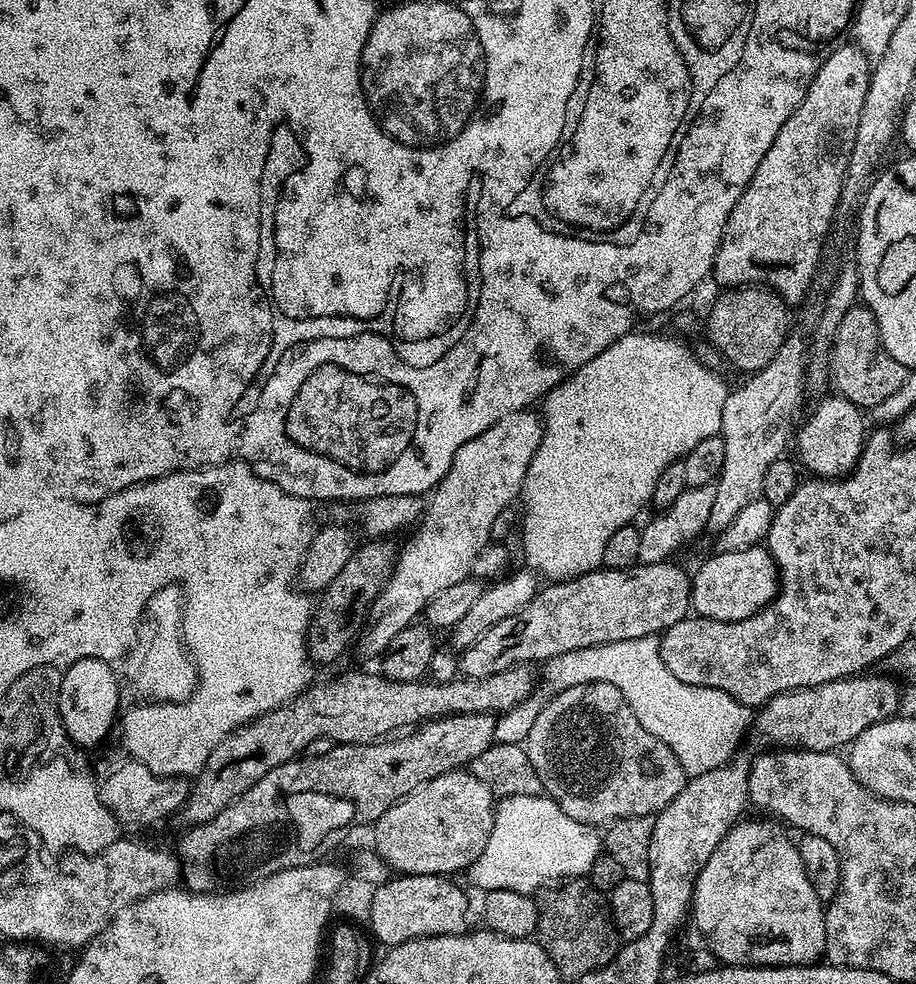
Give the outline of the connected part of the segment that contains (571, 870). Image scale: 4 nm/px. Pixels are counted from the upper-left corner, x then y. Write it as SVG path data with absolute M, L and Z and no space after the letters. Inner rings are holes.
M547 795L505 796L496 805L494 830L490 832L490 842L486 842L486 850L482 850L480 857L467 869L466 876L472 879L474 887L480 888L481 893L514 890L536 894L553 882L560 882L565 878L580 878L591 873L593 865L601 855L601 833L591 824L583 824L570 818L570 814L561 810L556 801Z

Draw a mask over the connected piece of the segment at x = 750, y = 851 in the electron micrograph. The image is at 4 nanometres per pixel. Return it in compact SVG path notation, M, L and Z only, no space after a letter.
M744 818L729 828L717 849L710 854L709 860L697 874L696 885L693 887L690 920L696 923L697 930L704 935L703 943L716 956L721 965L738 968L799 968L802 964L815 964L824 956L824 947L826 946L825 905L818 898L818 894L814 894L814 886L810 882L810 878L806 878L806 870L802 866L797 841L791 840L786 833L780 832L779 826L781 827L781 825L775 819L764 819L768 820Z

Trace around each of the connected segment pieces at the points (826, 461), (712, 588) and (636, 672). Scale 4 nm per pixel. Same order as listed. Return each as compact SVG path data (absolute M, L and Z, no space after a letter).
M839 394L831 395L826 397L825 400L818 401L813 406L812 413L801 424L799 421L798 427L794 432L794 448L796 444L797 452L795 455L798 457L803 471L813 477L826 480L835 480L841 476L847 476L851 472L852 467L858 462L858 458L862 454L866 439L866 427L864 428L865 413L857 408L855 404L851 404L845 396Z
M767 547L717 551L700 569L691 573L691 611L718 622L738 622L758 614L780 591L780 570Z
M656 636L634 638L623 644L599 644L593 648L570 650L570 654L550 658L543 668L542 688L544 684L545 697L548 698L570 686L590 682L618 686L630 710L634 710L634 718L650 722L654 738L658 738L658 742L666 742L666 746L674 750L688 778L729 763L744 731L750 728L749 705L738 703L733 696L717 688L690 686L674 678L674 674L666 670L666 662L662 662L660 642Z

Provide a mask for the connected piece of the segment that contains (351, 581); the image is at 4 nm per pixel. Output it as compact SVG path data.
M392 538L373 540L376 540L373 544L364 544L361 548L359 545L353 551L350 562L346 562L338 578L328 584L315 605L314 619L308 626L308 651L317 665L334 663L354 644L365 627L377 598L392 579L392 571L396 568L398 544L395 544L395 539Z

